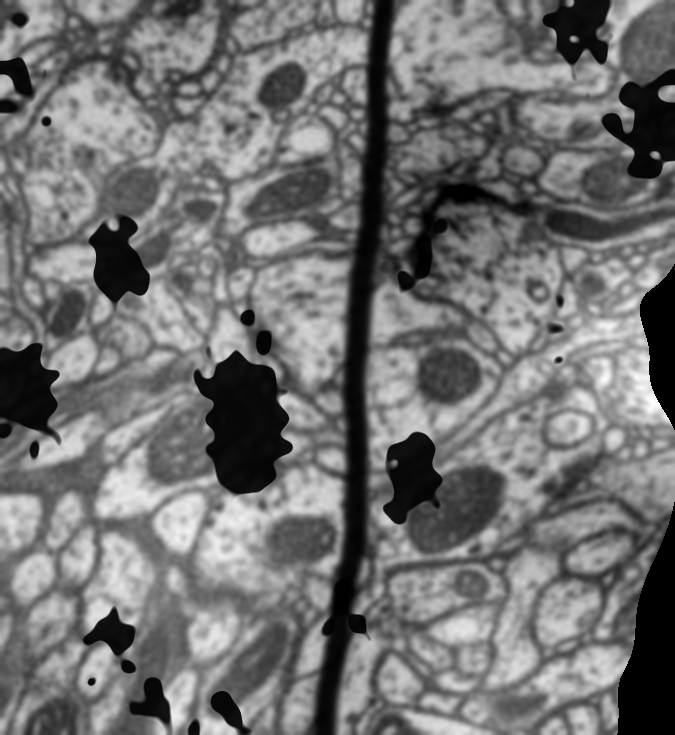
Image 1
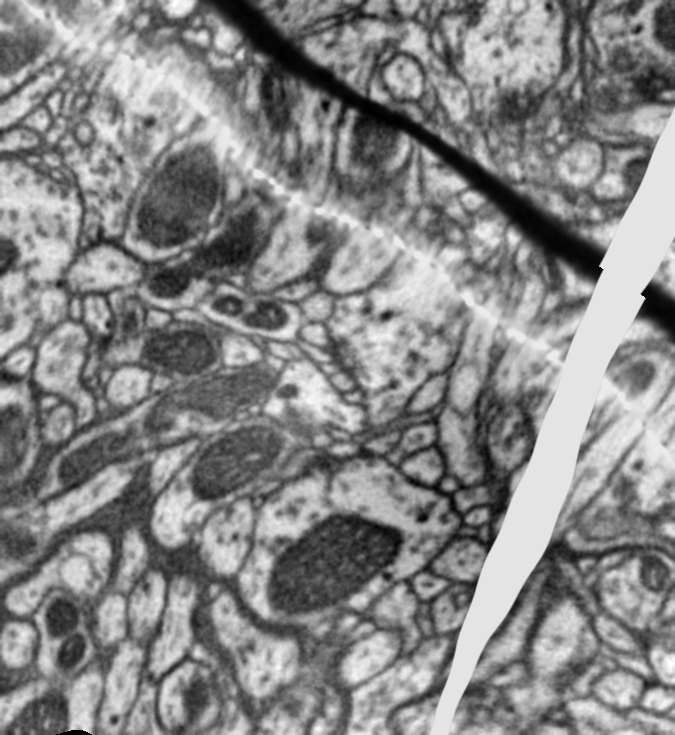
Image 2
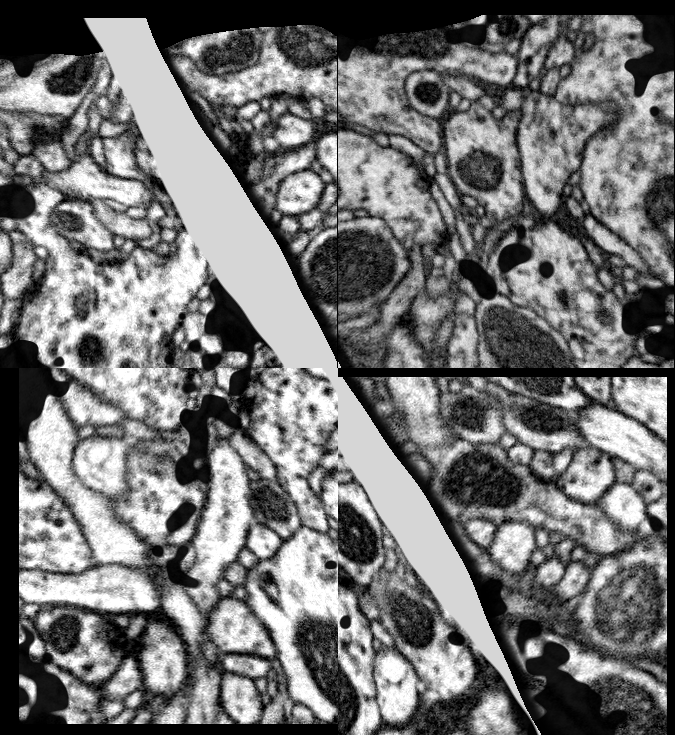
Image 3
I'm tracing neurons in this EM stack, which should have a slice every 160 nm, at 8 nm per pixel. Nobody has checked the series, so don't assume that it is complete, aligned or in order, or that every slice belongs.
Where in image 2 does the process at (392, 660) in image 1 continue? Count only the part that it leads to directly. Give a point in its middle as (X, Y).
(621, 690)

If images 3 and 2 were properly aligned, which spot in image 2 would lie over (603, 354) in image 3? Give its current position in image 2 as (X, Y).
(93, 180)

